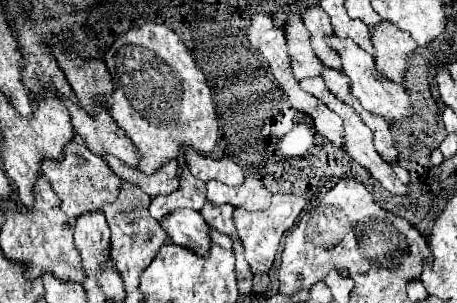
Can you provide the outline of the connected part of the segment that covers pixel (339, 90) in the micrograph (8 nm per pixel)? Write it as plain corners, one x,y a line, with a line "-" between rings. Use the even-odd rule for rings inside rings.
325,66
323,72
321,72
321,76
323,76
327,88
331,88
331,90
335,92
335,96
339,96
343,102
347,102
347,104
351,104
351,106
359,106
359,104
355,102
355,96
353,96
351,90
349,90
347,76
345,76
341,70
333,70
333,68
327,68
327,66

